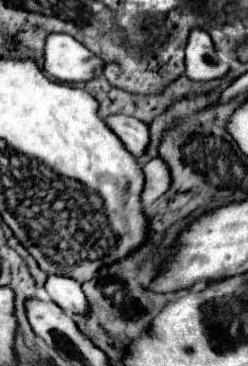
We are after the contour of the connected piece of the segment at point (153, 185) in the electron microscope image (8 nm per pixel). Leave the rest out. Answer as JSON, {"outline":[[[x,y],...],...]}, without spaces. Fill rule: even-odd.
{"outline":[[[152,159],[142,167],[144,173],[144,189],[140,193],[140,199],[144,205],[150,205],[156,201],[166,189],[168,189],[168,171],[160,159]]]}

